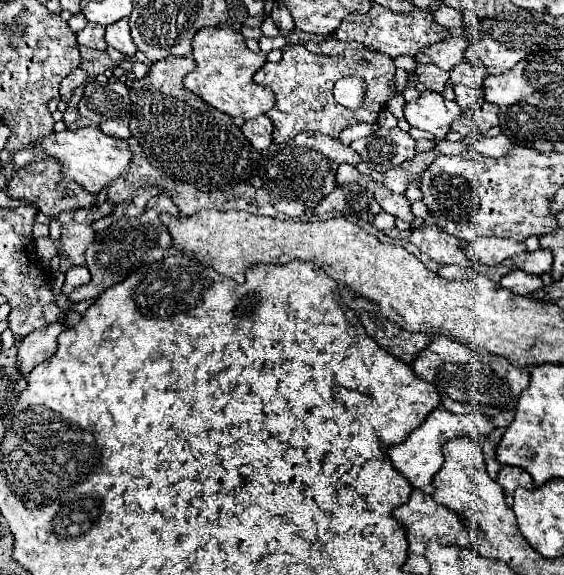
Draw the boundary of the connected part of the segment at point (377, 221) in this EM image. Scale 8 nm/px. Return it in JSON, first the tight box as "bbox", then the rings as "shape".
{"bbox":[374,213,396,231],"shape":[[[378,213],[376,217],[374,217],[374,225],[380,229],[380,231],[386,231],[386,229],[392,229],[392,227],[396,227],[396,217],[394,215],[390,215],[390,213]]]}

